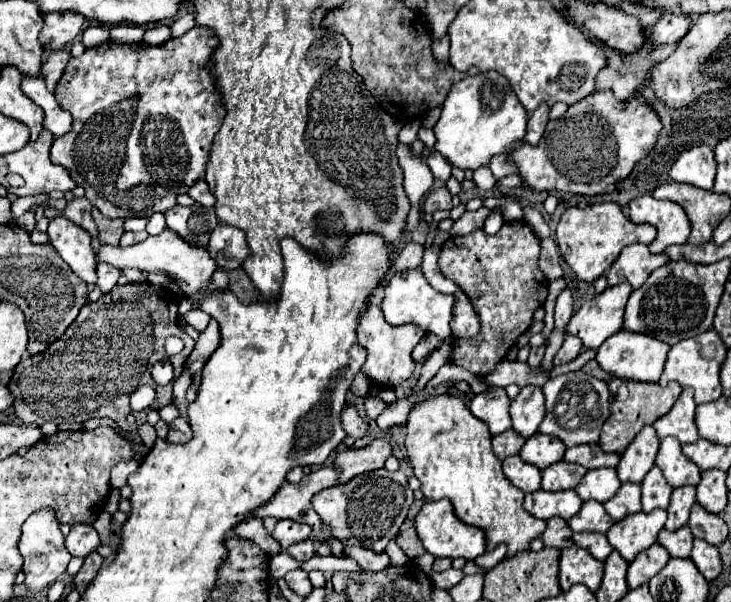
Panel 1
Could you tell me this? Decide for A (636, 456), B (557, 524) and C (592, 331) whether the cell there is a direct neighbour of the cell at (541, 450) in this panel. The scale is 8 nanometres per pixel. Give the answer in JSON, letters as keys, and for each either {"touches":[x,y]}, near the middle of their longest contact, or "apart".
{"A":"apart","B":"apart","C":"apart"}

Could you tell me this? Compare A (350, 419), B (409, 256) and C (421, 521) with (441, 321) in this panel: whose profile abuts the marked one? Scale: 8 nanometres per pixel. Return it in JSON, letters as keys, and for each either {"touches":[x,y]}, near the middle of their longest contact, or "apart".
{"A":"apart","B":{"touches":[401,270]},"C":"apart"}

